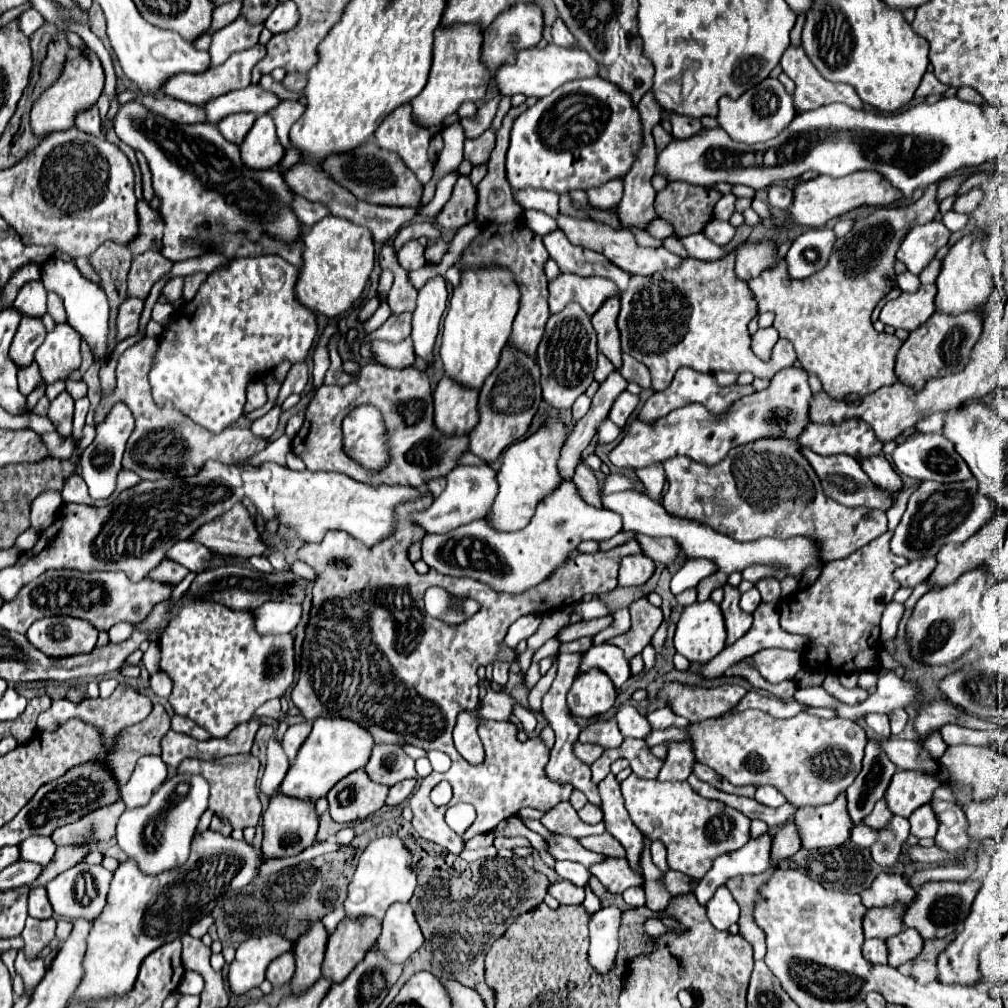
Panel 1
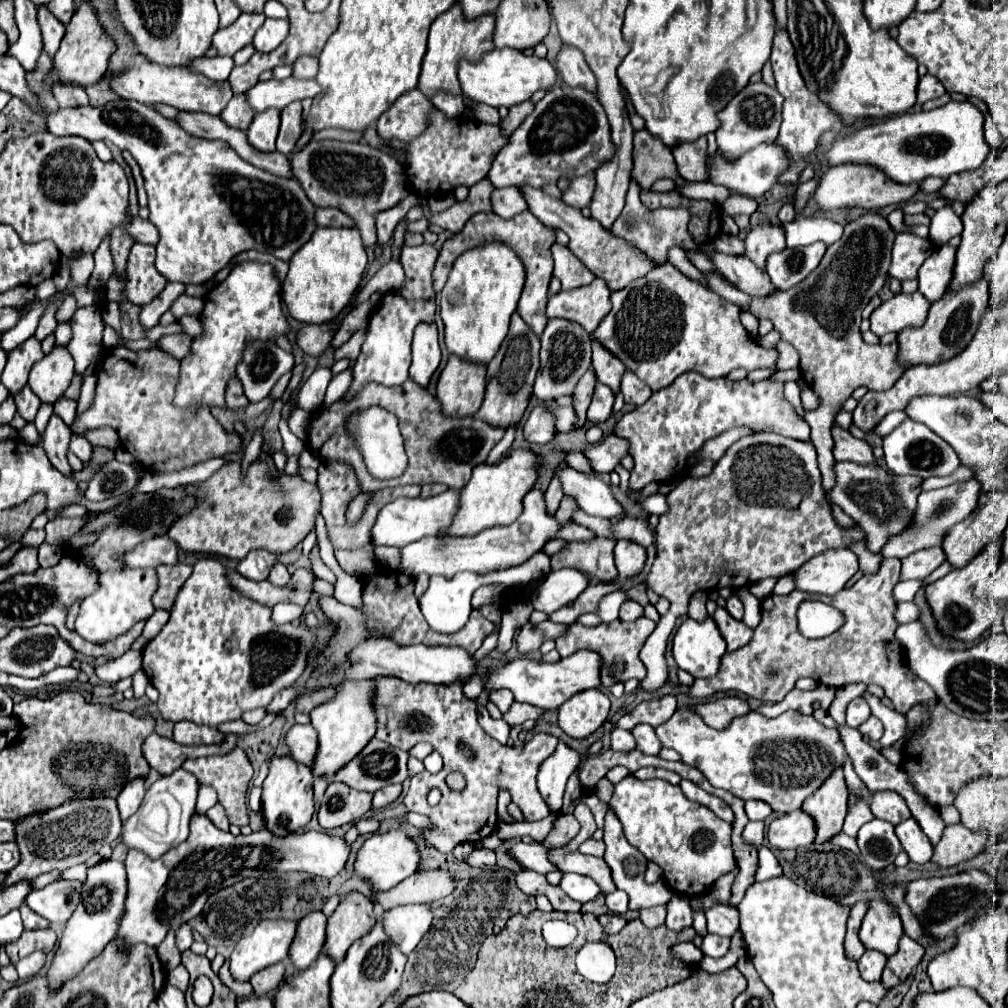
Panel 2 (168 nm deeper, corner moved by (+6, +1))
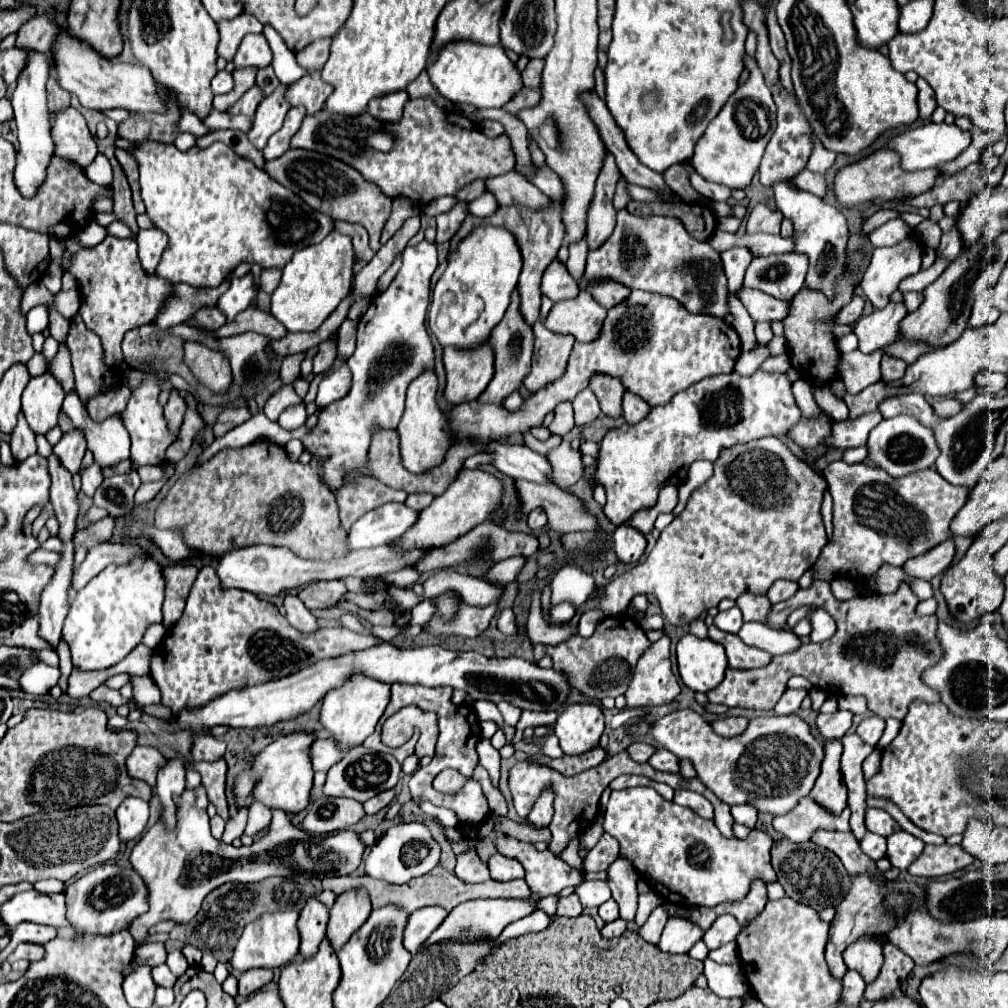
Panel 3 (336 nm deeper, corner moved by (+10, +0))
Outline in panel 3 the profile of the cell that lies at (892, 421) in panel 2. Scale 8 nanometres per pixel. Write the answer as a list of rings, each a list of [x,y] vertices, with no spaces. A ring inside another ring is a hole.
[[[871,411],[871,413],[863,413],[855,419],[845,419],[845,421],[833,421],[831,423],[831,433],[829,437],[823,441],[827,447],[835,447],[835,449],[851,449],[851,447],[861,447],[867,443],[869,431],[881,421],[881,413],[879,411]]]

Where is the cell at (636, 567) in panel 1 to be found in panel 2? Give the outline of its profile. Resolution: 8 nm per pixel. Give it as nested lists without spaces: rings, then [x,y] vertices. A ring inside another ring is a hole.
[[[619,540],[615,546],[615,566],[619,570],[619,578],[631,578],[641,574],[643,566],[645,566],[647,554],[645,550],[629,540]]]

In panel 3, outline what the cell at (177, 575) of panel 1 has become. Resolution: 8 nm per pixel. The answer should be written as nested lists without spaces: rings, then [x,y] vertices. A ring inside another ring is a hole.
[[[169,565],[163,569],[167,577],[167,593],[163,603],[163,625],[171,629],[175,625],[185,609],[185,601],[189,597],[191,585],[197,579],[197,567],[195,565]]]

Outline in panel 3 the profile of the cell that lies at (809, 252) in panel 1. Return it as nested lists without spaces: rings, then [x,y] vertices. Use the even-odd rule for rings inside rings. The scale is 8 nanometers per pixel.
[[[795,253],[753,259],[745,271],[743,287],[759,289],[775,299],[791,301],[803,287],[807,257]]]

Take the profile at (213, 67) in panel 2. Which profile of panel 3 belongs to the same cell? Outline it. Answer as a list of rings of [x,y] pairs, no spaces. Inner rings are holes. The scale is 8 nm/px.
[[[219,71],[217,75],[215,75],[215,79],[213,79],[213,83],[211,83],[211,87],[213,87],[213,93],[215,95],[223,95],[223,93],[229,93],[231,89],[233,89],[233,75],[231,73],[227,73],[227,71]]]

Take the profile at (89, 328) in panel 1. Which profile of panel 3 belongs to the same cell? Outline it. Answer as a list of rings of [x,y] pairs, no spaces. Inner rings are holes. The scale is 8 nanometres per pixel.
[[[69,393],[63,401],[63,411],[67,417],[73,421],[73,425],[85,435],[87,439],[87,451],[93,453],[95,463],[105,469],[105,467],[115,467],[119,461],[129,457],[129,433],[123,429],[123,423],[119,417],[109,417],[101,423],[95,423],[83,403],[77,399],[75,393]]]

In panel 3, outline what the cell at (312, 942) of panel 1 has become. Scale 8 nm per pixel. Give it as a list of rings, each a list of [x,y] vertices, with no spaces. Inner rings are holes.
[[[309,899],[299,915],[299,933],[301,933],[301,957],[311,957],[317,953],[321,941],[325,939],[329,921],[329,909],[317,899]]]

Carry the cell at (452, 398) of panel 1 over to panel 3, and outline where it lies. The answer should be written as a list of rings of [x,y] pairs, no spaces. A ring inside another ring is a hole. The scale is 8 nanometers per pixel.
[[[487,341],[471,349],[445,347],[443,363],[447,371],[445,399],[453,405],[475,401],[493,377],[493,351]]]

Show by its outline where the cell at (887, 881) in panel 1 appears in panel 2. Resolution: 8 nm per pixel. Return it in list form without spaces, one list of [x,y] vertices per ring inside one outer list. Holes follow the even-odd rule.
[[[869,902],[867,914],[863,918],[863,926],[859,932],[865,948],[875,948],[885,956],[891,956],[899,944],[903,934],[901,918],[889,902]]]

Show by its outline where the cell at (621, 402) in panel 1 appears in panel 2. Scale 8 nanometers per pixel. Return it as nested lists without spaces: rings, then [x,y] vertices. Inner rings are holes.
[[[597,384],[595,386],[595,394],[593,394],[593,402],[587,410],[587,418],[591,422],[605,422],[611,418],[613,414],[613,402],[615,402],[615,394],[611,388],[607,388],[605,384]]]

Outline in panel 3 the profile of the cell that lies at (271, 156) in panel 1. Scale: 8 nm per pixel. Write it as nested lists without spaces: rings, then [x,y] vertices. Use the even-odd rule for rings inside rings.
[[[279,85],[271,95],[267,95],[261,105],[257,107],[257,113],[253,117],[253,127],[247,133],[249,141],[257,147],[263,149],[263,145],[267,145],[269,137],[273,133],[277,133],[283,125],[283,119],[287,115],[287,111],[291,109],[291,103],[285,97],[287,85]]]

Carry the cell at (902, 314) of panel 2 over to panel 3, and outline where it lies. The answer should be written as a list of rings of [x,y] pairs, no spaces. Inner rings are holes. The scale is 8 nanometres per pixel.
[[[889,303],[887,307],[873,311],[867,317],[861,317],[853,329],[853,333],[859,339],[857,349],[861,353],[877,351],[879,347],[885,347],[899,339],[899,323],[907,315],[907,309],[903,303]]]

